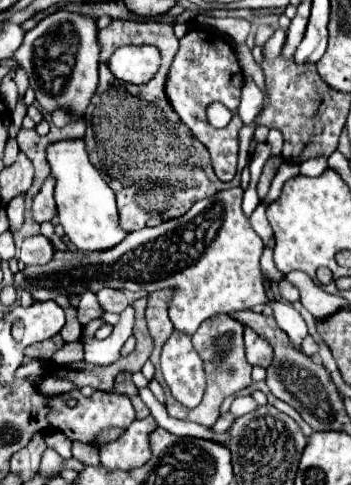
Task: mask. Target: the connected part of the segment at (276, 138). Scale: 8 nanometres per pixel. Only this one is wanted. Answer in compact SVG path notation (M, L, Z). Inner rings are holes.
M271 128L268 133L267 142L271 145L271 156L281 154L283 135L279 130Z

